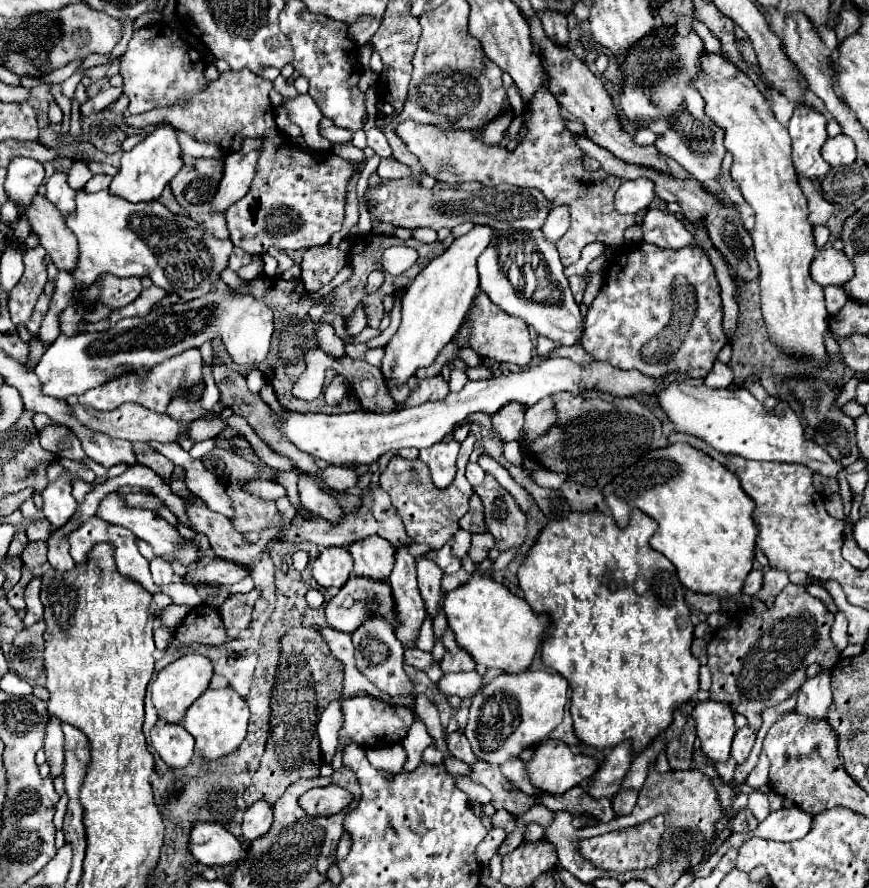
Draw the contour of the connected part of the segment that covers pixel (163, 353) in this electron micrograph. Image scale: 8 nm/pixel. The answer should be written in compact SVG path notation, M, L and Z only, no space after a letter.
M217 282L217 292L213 294L191 302L161 306L157 312L143 318L125 318L107 332L87 332L77 336L65 336L60 332L35 368L43 394L59 400L65 400L71 394L79 396L89 388L111 380L121 364L127 364L133 370L149 370L187 348L201 348L205 340L213 340L215 336L223 338L223 344L237 364L261 364L271 346L273 312L263 300L255 300L249 294L225 294L223 288L225 284Z

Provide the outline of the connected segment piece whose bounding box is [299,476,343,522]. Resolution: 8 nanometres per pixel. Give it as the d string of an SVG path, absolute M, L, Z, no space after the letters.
M305 476L299 478L299 496L301 496L301 504L303 508L311 510L317 516L323 516L331 522L339 520L339 516L343 514L343 510L339 508L337 500L327 496L325 492L321 492L311 480L307 480Z

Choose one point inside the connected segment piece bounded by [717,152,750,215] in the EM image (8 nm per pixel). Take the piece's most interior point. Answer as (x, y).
(726, 185)

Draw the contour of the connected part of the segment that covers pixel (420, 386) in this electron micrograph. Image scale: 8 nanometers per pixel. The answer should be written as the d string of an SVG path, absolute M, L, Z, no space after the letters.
M435 376L435 378L425 378L417 382L417 388L409 392L407 402L397 404L395 410L407 408L407 406L419 406L425 402L433 402L433 400L443 400L449 394L449 384L445 382L443 376Z

